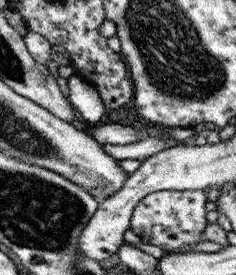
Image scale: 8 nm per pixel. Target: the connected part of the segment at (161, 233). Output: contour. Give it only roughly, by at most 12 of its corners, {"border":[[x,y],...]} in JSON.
{"border":[[202,189],[146,194],[127,230],[171,253],[205,241]]}

